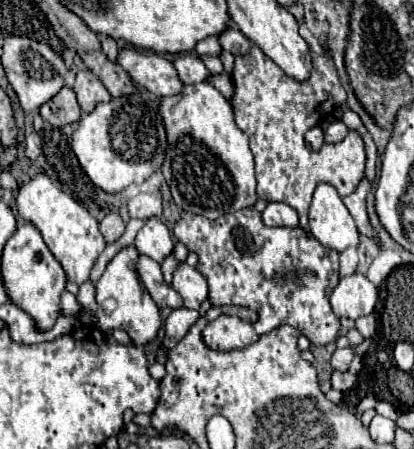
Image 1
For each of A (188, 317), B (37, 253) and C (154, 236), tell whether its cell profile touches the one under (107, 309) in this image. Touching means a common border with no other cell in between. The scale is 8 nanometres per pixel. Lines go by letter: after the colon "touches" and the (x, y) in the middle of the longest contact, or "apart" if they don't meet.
A: touches (161, 327)
B: apart
C: touches (136, 249)

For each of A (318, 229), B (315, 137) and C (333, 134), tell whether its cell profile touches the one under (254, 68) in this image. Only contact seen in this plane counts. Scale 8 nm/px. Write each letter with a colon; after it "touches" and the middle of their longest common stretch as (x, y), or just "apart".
A: touches (312, 197)
B: touches (305, 140)
C: touches (337, 141)

